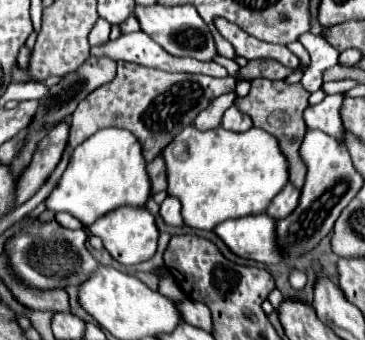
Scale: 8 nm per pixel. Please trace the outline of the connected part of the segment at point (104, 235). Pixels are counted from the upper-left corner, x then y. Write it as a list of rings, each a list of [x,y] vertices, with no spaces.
[[[122,206],[106,216],[102,216],[100,220],[96,220],[90,226],[90,232],[94,236],[100,236],[104,242],[104,248],[112,254],[114,260],[118,260],[120,264],[132,266],[132,264],[140,264],[150,260],[156,250],[158,250],[158,228],[156,228],[156,220],[154,216],[146,210],[146,208],[130,208],[130,206]]]

